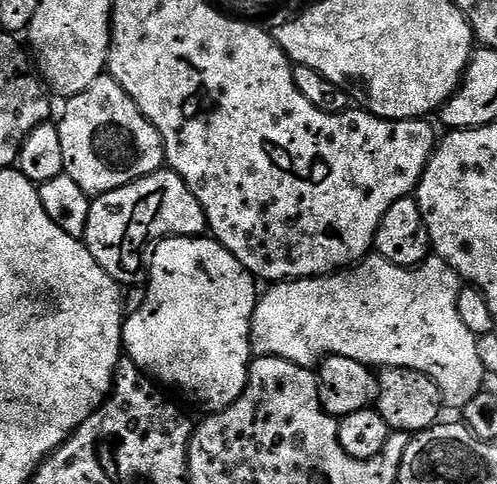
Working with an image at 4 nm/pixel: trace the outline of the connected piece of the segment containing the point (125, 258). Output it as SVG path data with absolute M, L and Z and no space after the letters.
M163 169L97 196L90 205L84 242L114 282L125 285L141 271L143 274L148 249L176 235L202 237L207 231L206 214L200 201L196 201L188 185L175 171Z

